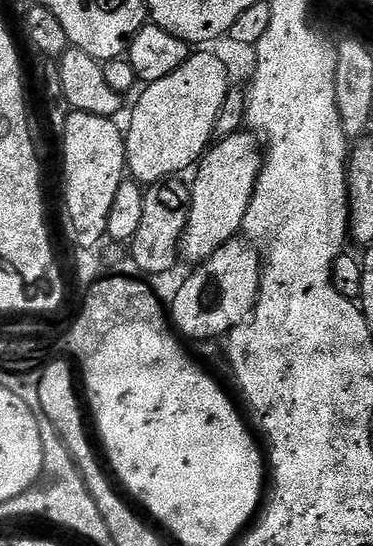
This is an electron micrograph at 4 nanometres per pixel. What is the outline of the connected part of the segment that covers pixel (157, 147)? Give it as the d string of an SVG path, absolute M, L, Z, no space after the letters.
M192 52L189 53L186 64L178 68L178 72L170 72L170 76L162 76L162 80L147 83L143 89L139 91L140 99L132 110L132 119L129 120L128 126L126 125L124 147L128 161L126 170L131 181L150 187L163 178L183 175L183 170L191 171L204 157L213 141L214 120L218 120L218 111L226 100L230 83L228 70L218 55Z

